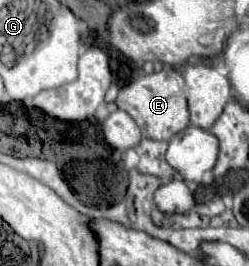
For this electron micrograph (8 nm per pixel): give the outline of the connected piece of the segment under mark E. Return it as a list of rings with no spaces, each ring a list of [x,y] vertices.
[[[172,68],[144,74],[128,86],[120,88],[116,104],[120,110],[128,112],[134,118],[134,122],[142,130],[142,136],[150,140],[170,140],[172,136],[176,136],[176,132],[182,132],[190,124],[184,96],[184,78]]]

